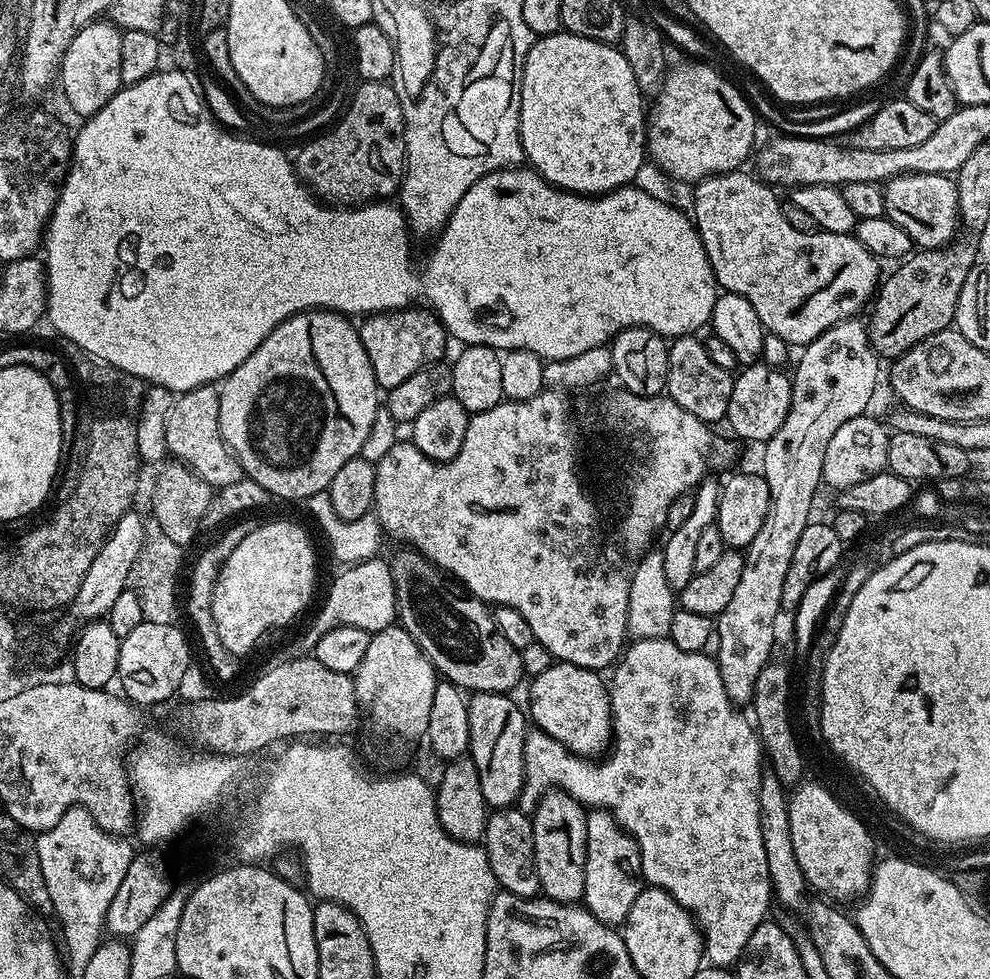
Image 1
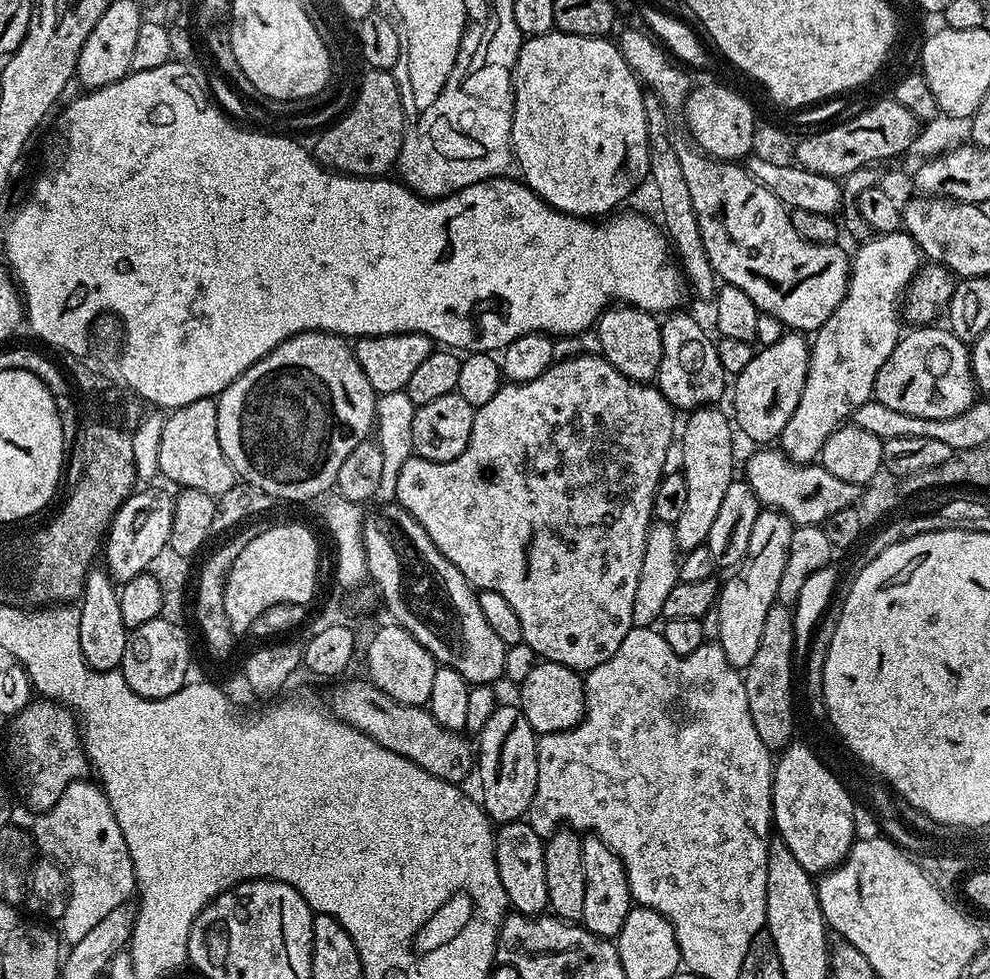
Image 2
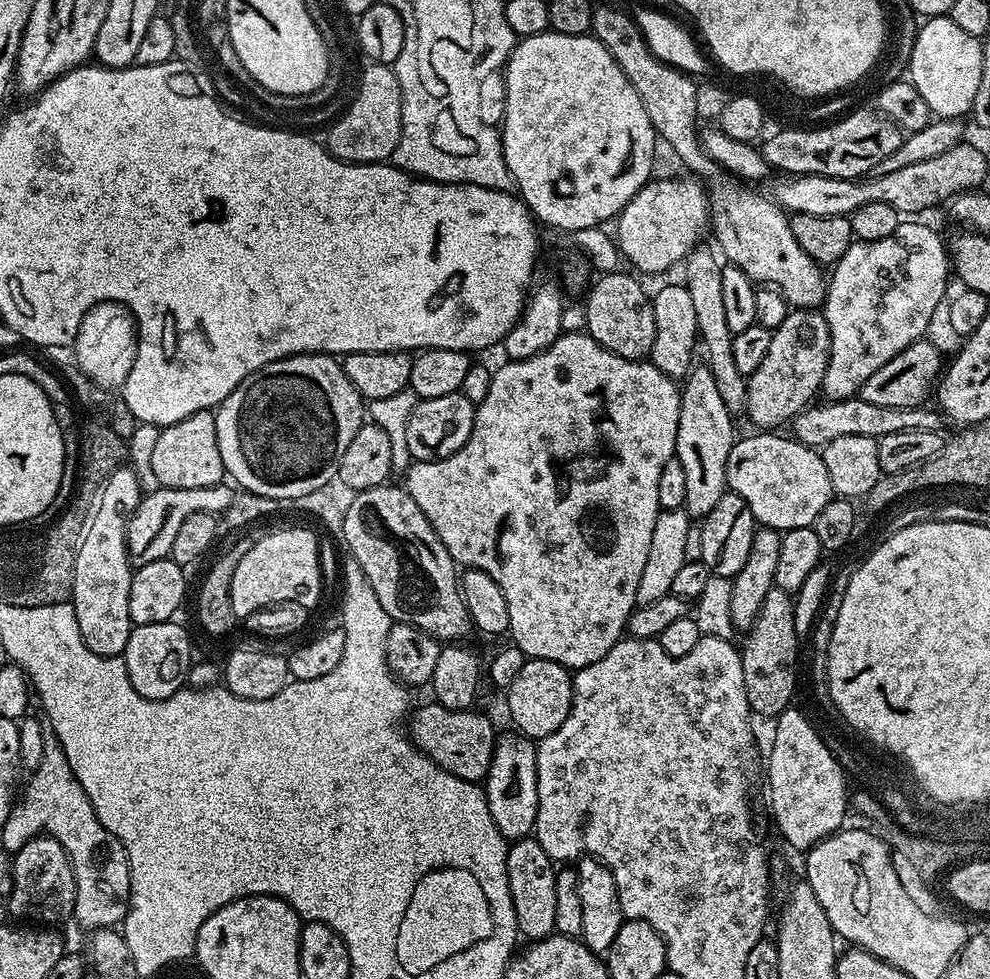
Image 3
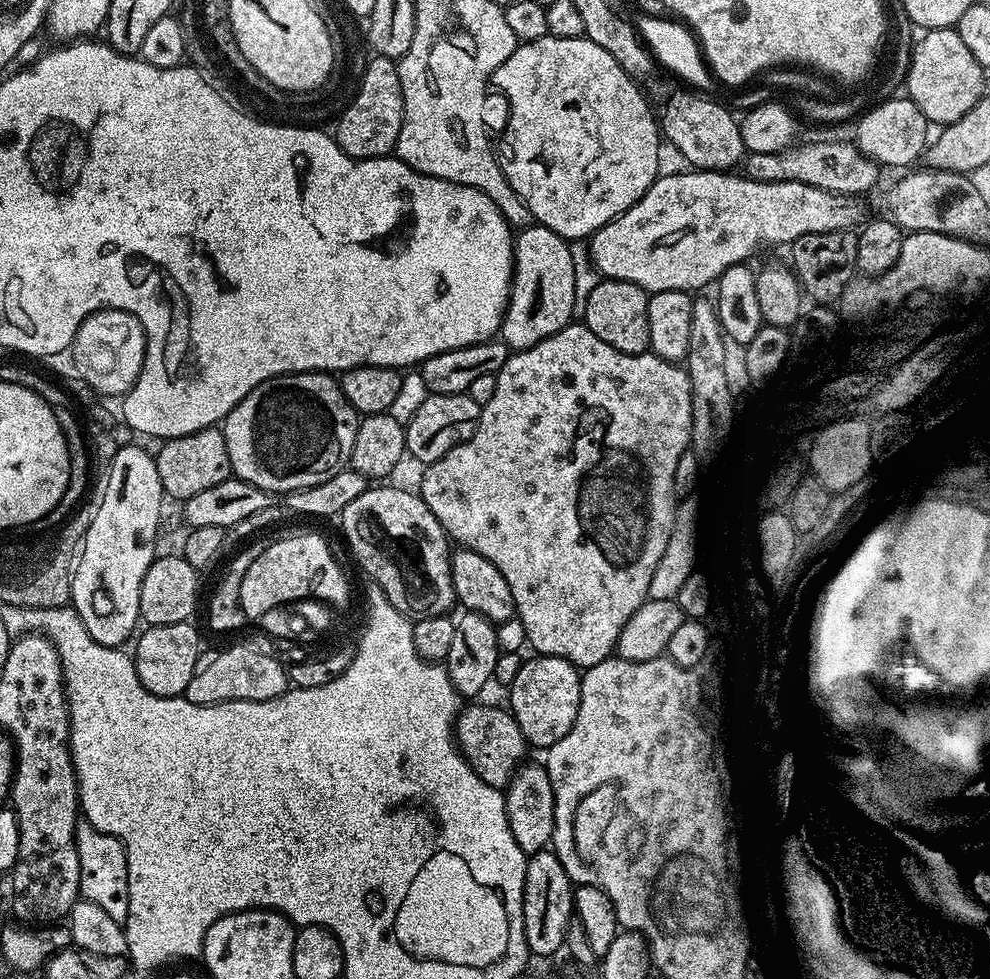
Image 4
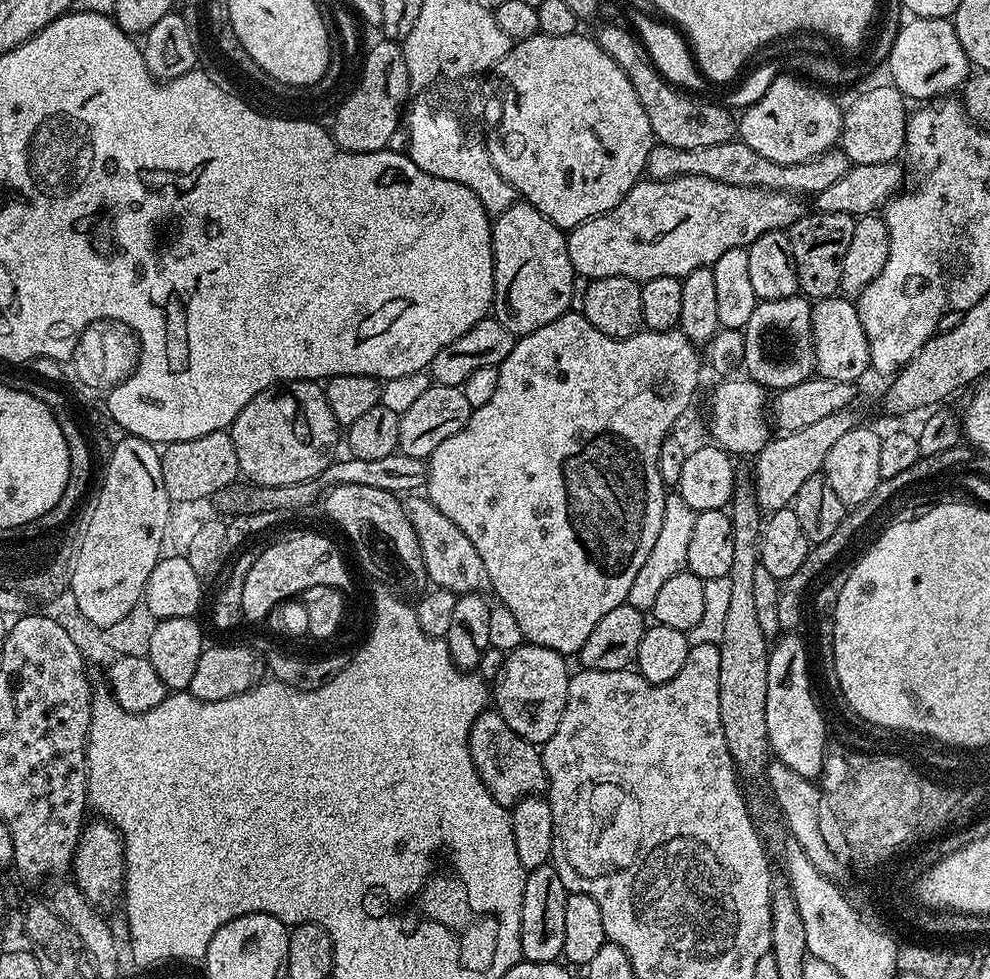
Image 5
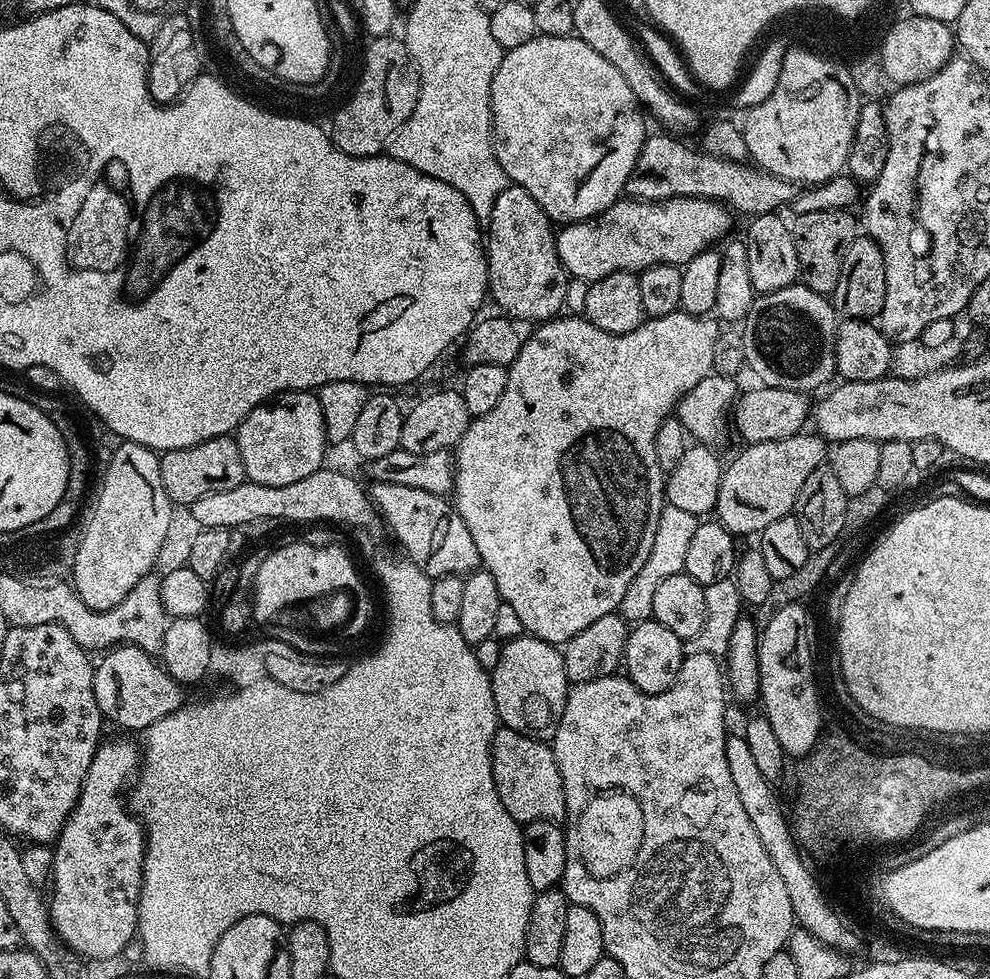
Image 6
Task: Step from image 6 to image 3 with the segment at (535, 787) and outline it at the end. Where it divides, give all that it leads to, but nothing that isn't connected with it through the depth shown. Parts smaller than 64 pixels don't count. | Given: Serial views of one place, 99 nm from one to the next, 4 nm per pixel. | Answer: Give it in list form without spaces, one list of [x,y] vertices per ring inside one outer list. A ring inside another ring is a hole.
[[[429,702],[424,704],[420,709],[413,711],[410,716],[410,724],[412,720],[412,732],[410,731],[410,739],[420,751],[426,753],[431,760],[438,766],[442,766],[442,770],[446,770],[450,774],[454,774],[463,780],[471,780],[473,782],[483,781],[490,770],[490,762],[494,754],[494,746],[498,739],[498,731],[492,725],[492,720],[488,716],[483,716],[477,710],[450,710],[444,708],[441,704]]]

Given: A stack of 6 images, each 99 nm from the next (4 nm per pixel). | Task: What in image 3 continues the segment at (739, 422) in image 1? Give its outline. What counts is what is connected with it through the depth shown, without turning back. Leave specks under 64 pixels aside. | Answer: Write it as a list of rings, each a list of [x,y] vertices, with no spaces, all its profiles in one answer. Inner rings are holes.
[[[797,308],[789,311],[786,322],[782,326],[772,329],[770,338],[770,350],[766,350],[766,358],[758,365],[758,370],[747,377],[748,405],[746,416],[749,416],[760,430],[776,430],[779,424],[787,425],[805,408],[809,407],[817,399],[824,383],[826,366],[830,358],[830,330],[823,311],[816,308]]]

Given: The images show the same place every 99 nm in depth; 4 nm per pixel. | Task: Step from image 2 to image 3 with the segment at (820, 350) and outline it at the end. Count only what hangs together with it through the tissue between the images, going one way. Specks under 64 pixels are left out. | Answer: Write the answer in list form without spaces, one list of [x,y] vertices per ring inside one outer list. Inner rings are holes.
[[[901,222],[894,230],[894,234],[890,234],[881,240],[856,240],[846,250],[846,254],[842,254],[842,258],[837,264],[831,265],[830,275],[826,280],[826,291],[824,294],[824,302],[822,311],[828,329],[830,330],[830,358],[826,366],[826,374],[824,375],[824,383],[822,385],[823,395],[827,395],[827,399],[831,400],[849,400],[851,396],[857,395],[860,387],[866,382],[866,378],[870,378],[870,374],[874,374],[874,370],[886,366],[886,362],[890,362],[890,358],[894,358],[902,350],[906,350],[915,340],[921,339],[925,335],[924,332],[932,324],[932,315],[941,308],[945,303],[944,291],[948,288],[948,276],[950,280],[950,253],[946,247],[945,241],[940,241],[940,236],[932,228],[927,228],[924,224],[908,224]]]

